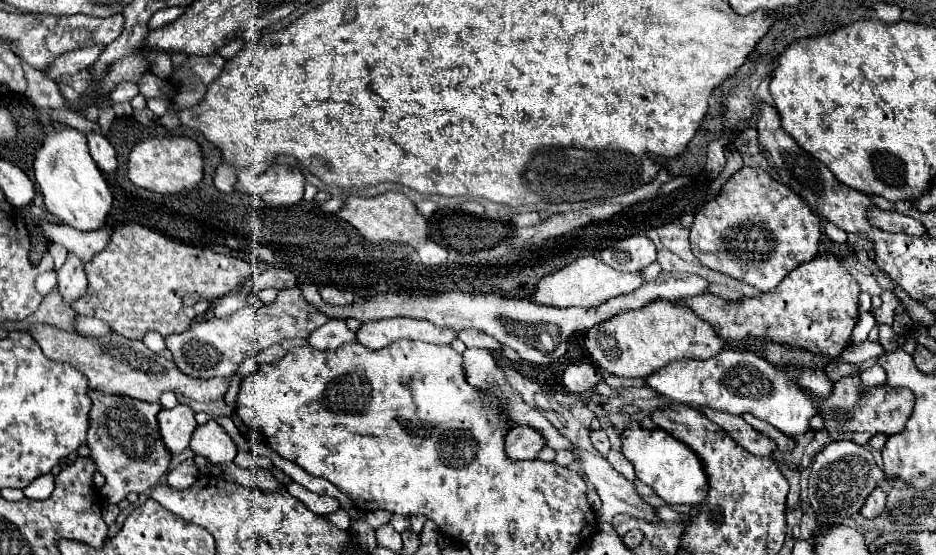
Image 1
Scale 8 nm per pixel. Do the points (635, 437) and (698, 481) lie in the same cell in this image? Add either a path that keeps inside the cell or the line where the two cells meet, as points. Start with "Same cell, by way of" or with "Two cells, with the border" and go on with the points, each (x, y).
Same cell, by way of (675, 463)

